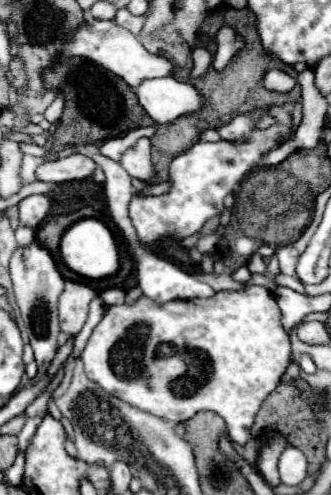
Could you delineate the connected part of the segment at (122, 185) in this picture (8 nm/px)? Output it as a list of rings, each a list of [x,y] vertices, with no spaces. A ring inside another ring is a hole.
[[[87,144],[87,146],[83,146],[83,150],[85,150],[85,154],[93,156],[93,160],[103,168],[105,178],[107,178],[105,180],[105,194],[107,194],[111,218],[121,228],[121,232],[125,232],[125,236],[127,236],[127,220],[129,220],[127,206],[129,206],[131,196],[135,194],[135,188],[131,184],[131,176],[127,176],[127,172],[117,162],[101,156],[97,146]]]

